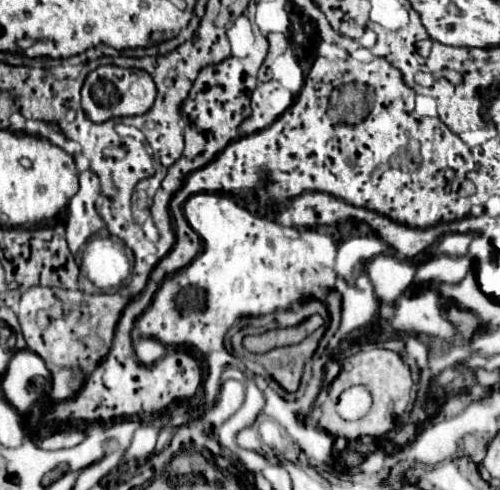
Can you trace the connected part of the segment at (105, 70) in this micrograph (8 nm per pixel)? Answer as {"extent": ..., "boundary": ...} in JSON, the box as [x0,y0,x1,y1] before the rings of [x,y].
{"extent":[81,66,157,124],"boundary":[[[99,66],[85,78],[85,86],[81,90],[81,102],[85,116],[91,122],[101,124],[113,118],[145,114],[147,110],[151,110],[155,94],[157,94],[155,82],[147,72],[133,68],[119,68],[119,66]]]}

